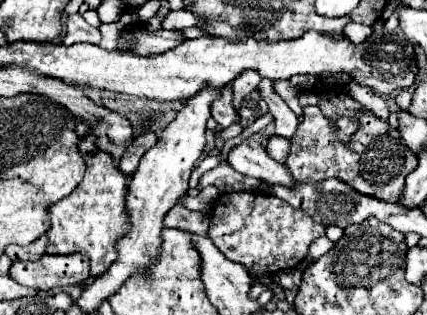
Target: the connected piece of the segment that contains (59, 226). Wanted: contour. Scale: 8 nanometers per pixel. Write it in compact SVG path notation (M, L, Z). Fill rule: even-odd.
M93 135L81 137L79 149L87 163L87 171L83 181L75 187L75 191L63 197L59 203L51 205L49 209L51 229L47 231L47 253L85 253L89 257L89 277L99 277L117 259L117 239L127 235L127 231L131 229L125 199L127 179L113 165L111 155L95 145Z

